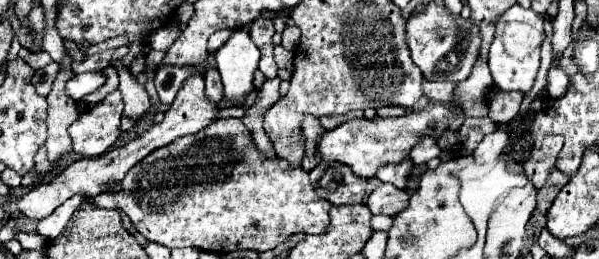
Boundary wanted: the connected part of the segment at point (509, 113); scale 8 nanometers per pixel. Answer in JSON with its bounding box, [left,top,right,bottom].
[489,92,523,124]

